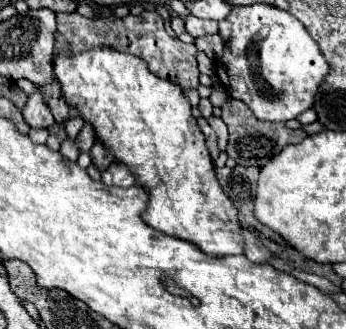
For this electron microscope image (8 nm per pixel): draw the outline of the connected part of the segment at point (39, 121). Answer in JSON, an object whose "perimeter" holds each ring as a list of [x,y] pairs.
{"perimeter":[[[38,90],[28,98],[22,116],[30,128],[50,128],[54,124],[54,118],[50,110],[46,110],[46,104],[42,102],[42,94]]]}

